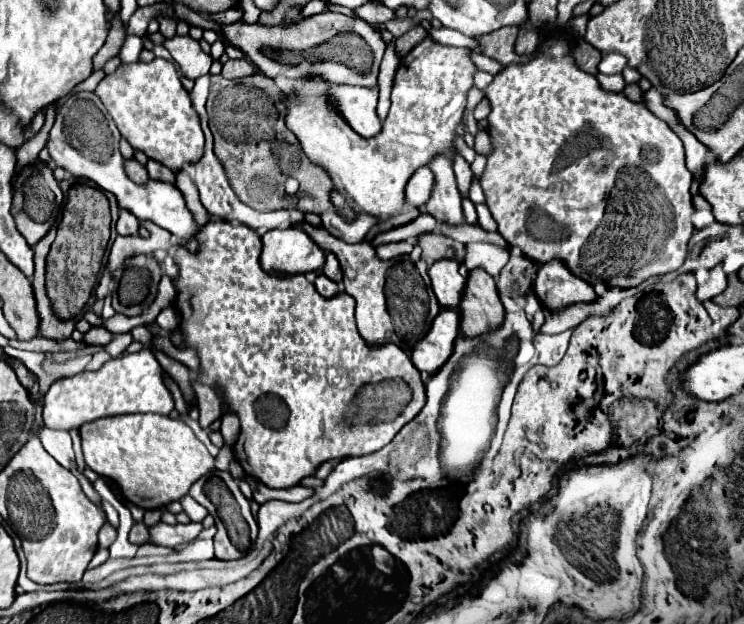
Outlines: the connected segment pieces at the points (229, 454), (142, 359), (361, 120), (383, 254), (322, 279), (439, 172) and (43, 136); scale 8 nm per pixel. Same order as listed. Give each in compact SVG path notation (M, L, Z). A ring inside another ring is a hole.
M224 445L215 457L215 469L218 471L225 471L233 460L235 460L233 449Z
M150 349L140 353L124 353L120 359L110 359L100 371L86 371L68 379L56 381L44 399L44 423L52 429L78 429L84 423L126 415L126 413L160 413L172 411L172 397L162 383L162 369Z
M330 85L328 103L348 121L348 125L362 137L374 137L382 129L376 115L378 87L364 89L352 85Z
M400 241L400 243L388 243L388 245L380 245L376 247L376 255L384 261L390 261L390 259L398 259L398 257L404 257L404 255L410 255L412 253L412 245L406 243L406 241Z
M318 275L316 281L314 281L314 285L316 285L318 293L320 293L322 297L326 297L326 299L330 299L330 297L334 297L334 295L340 293L340 287L338 287L334 281L330 281L326 275Z
M438 155L436 161L430 163L430 169L436 177L436 185L426 205L426 211L440 223L458 225L464 219L464 215L462 215L462 197L458 193L456 177L452 171L452 161L446 155Z
M54 105L46 109L46 123L44 127L40 129L40 133L32 139L28 139L28 143L24 143L18 151L16 151L16 169L14 169L14 177L12 177L12 185L14 185L14 179L20 175L20 169L24 169L24 165L32 165L32 161L38 159L38 153L40 149L46 145L48 141L48 133L54 125Z

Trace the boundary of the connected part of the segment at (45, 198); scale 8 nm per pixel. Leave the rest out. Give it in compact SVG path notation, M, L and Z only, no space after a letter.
M40 163L40 169L34 167L34 173L28 179L20 177L18 191L22 193L24 201L14 201L10 213L14 217L16 229L22 233L26 243L30 247L34 247L50 231L50 227L56 223L56 219L58 219L58 215L60 215L60 211L64 207L64 195L62 195L62 189L60 189L58 181L52 177L50 167L46 167L42 163Z

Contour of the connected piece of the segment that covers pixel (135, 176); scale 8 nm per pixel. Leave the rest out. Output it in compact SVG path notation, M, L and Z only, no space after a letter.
M136 159L126 161L126 163L124 163L124 167L126 167L128 177L130 177L134 183L138 183L138 185L144 185L144 183L150 179L150 177L148 177L148 173L146 173L146 169L144 169Z

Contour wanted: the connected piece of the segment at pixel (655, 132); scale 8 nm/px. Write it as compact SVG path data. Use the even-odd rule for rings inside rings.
M552 35L544 41L544 45L534 53L534 61L526 65L508 65L502 73L494 77L494 81L486 87L486 97L490 101L492 113L488 117L488 135L492 139L494 151L488 155L486 171L480 181L484 195L486 195L486 205L498 223L498 233L506 239L510 247L518 247L522 255L532 259L534 263L550 263L550 261L562 261L576 277L582 281L594 285L594 283L606 283L608 287L620 287L620 289L630 289L638 287L642 281L654 277L654 275L666 275L676 271L684 259L686 259L686 249L688 241L694 233L692 225L692 215L694 215L694 205L692 205L692 195L690 195L690 183L692 183L692 173L686 169L684 163L684 145L664 121L660 121L654 113L648 113L642 103L634 103L626 99L622 93L608 93L604 91L596 77L590 73L584 73L576 67L574 57L570 53L570 45L564 39L552 41Z

